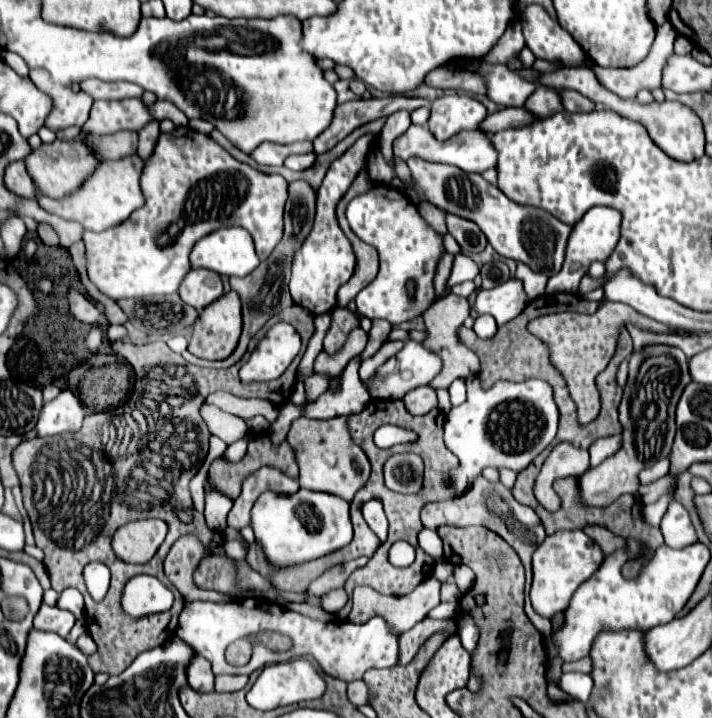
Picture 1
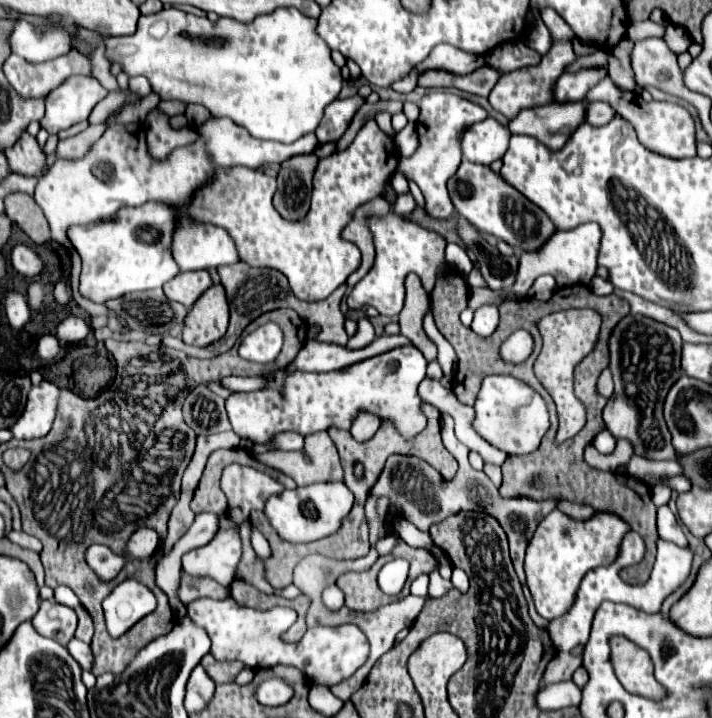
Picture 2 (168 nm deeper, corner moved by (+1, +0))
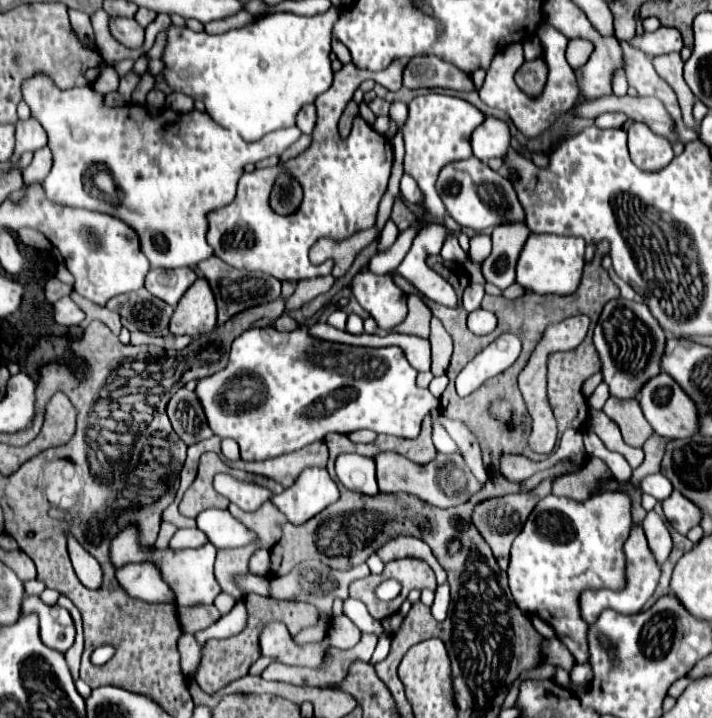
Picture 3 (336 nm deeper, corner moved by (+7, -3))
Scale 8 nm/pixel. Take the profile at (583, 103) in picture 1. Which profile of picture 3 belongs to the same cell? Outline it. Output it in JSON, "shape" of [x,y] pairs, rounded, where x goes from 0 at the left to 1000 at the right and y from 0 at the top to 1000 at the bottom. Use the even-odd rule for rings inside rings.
{"shape":[[[847,157],[836,166],[836,174],[850,180],[850,177],[875,177],[883,169],[878,157]]]}

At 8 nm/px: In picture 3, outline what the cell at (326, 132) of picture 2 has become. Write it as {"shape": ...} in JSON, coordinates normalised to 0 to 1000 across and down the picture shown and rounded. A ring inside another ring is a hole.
{"shape":[[[440,146],[423,149],[423,155],[420,155],[417,163],[414,163],[414,171],[417,171],[417,177],[423,180],[423,185],[437,188],[437,182],[440,182],[440,177],[442,177],[442,149],[440,149]]]}

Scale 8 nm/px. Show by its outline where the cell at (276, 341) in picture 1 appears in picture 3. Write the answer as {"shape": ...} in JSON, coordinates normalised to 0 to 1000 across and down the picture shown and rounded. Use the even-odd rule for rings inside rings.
{"shape":[[[353,455],[327,472],[319,511],[296,525],[279,528],[274,547],[285,564],[296,600],[310,611],[316,609],[330,611],[338,625],[338,639],[367,642],[417,628],[442,614],[454,614],[459,603],[496,603],[501,597],[521,597],[527,603],[555,609],[572,609],[572,611],[586,609],[594,581],[608,567],[614,567],[617,558],[600,542],[588,542],[583,525],[586,525],[583,514],[574,508],[569,492],[560,483],[524,486],[524,483],[462,478],[440,469],[431,455],[417,455],[414,461],[403,464],[392,464],[383,455],[369,458]],[[369,514],[375,517],[372,542],[367,533],[364,547],[338,550],[341,556],[333,556],[330,561],[319,561],[319,556],[313,556],[316,539],[324,533],[327,525],[336,525],[330,533],[333,545],[336,542],[350,545],[350,539],[364,533]]]}

